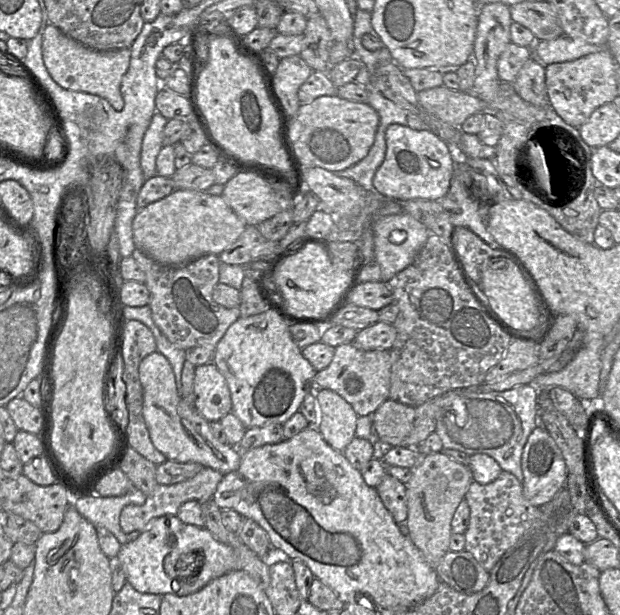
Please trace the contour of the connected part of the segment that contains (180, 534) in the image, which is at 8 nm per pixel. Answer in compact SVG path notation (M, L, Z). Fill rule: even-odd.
M165 515L165 516L161 516L161 517L153 519L150 525L140 533L139 537L136 540L121 546L120 551L118 552L115 560L112 560L112 561L119 564L120 568L125 574L126 583L129 583L137 592L142 593L142 594L153 594L153 595L159 595L159 596L165 596L165 595L170 594L170 595L176 595L179 597L184 597L187 595L191 595L201 590L212 580L219 578L231 571L238 570L238 559L234 551L232 550L232 548L215 540L214 537L206 528L199 528L194 525L185 524L176 515ZM194 553L197 554L195 556L195 561L197 561L196 558L200 558L201 566L198 568L197 572L193 573L194 574L193 576L180 578L177 575L177 570L176 570L177 562L181 559L181 557L186 557L187 555L194 554Z

